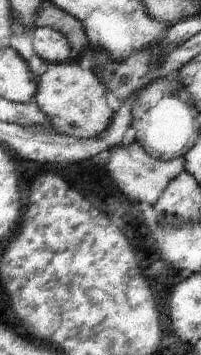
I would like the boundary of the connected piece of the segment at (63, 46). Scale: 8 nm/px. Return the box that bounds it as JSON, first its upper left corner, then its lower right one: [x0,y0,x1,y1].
[34,27,74,64]

